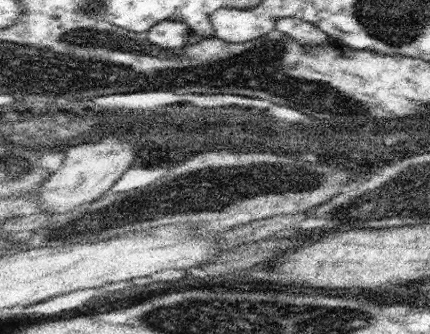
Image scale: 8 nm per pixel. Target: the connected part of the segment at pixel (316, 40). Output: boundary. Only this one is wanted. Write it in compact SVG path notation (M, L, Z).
M279 17L275 29L287 34L287 38L291 38L293 42L299 42L303 48L323 46L329 40L329 36L323 30L299 17Z

